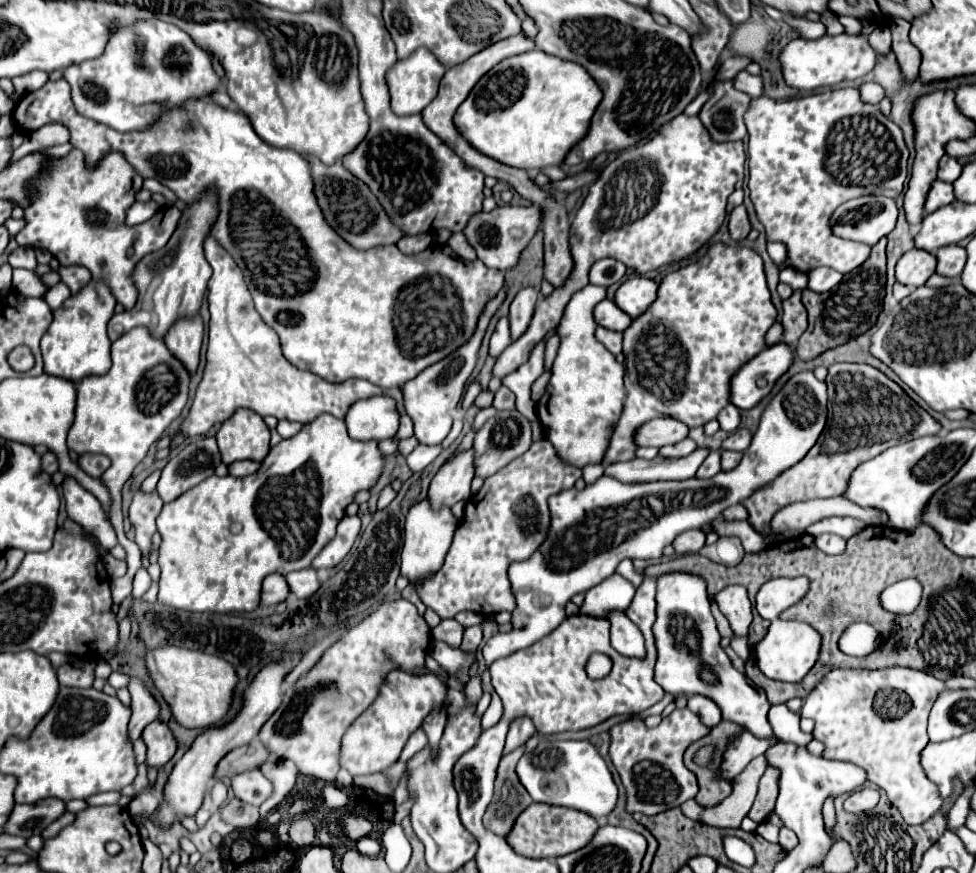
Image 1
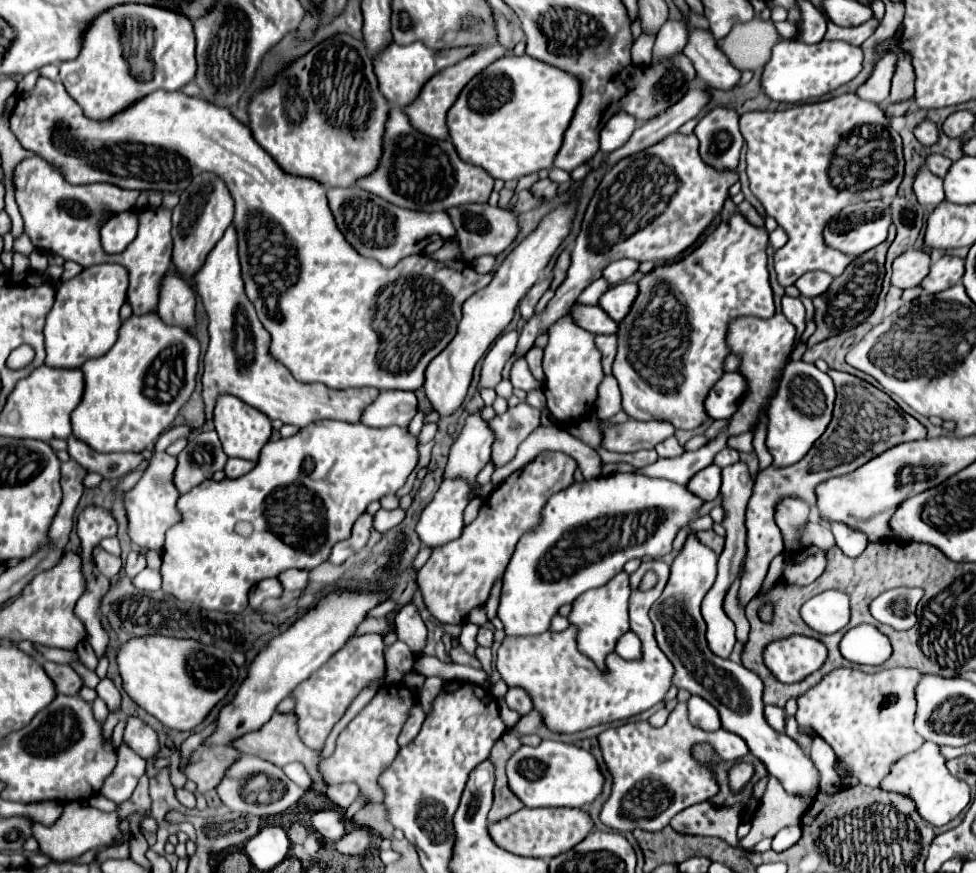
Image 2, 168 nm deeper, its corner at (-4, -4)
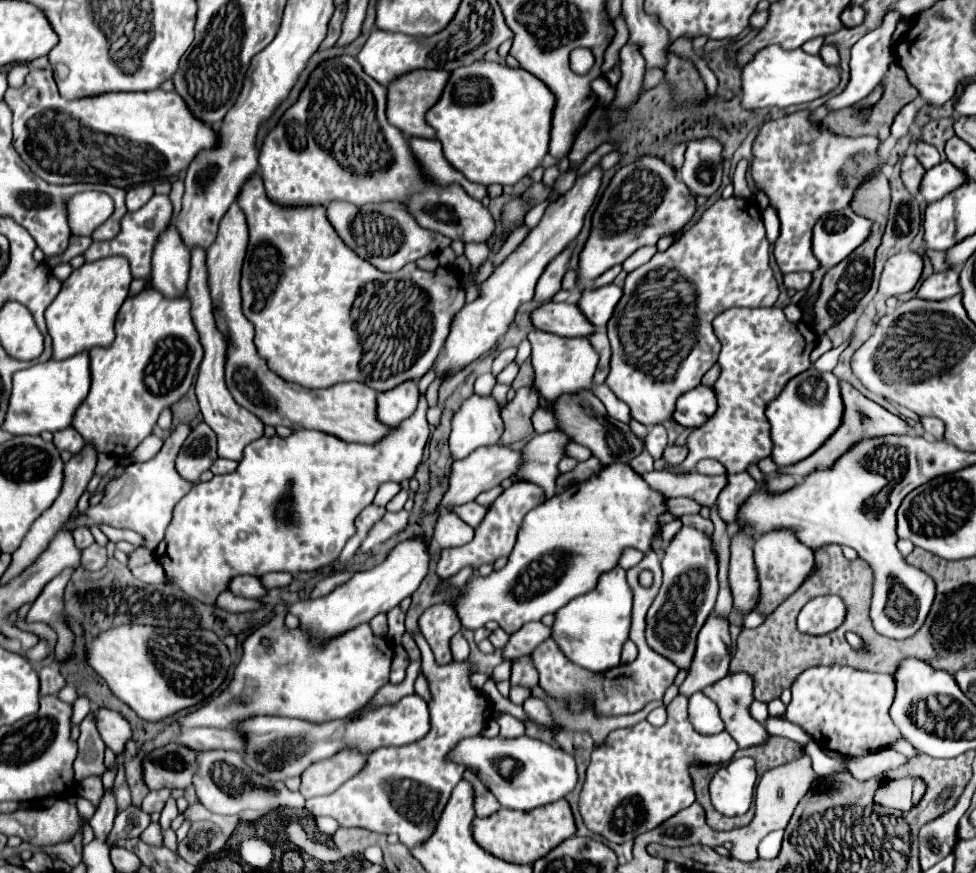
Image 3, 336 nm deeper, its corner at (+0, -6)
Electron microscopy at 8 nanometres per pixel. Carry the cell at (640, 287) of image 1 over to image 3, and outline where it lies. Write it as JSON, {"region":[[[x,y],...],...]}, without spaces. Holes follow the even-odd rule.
{"region":[[[607,284],[595,290],[583,290],[577,306],[595,328],[603,328],[609,322],[619,298],[621,288],[615,284]]]}

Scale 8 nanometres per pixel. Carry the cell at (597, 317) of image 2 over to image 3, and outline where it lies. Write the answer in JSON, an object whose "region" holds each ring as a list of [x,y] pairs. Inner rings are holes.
{"region":[[[545,302],[539,308],[531,312],[531,324],[537,330],[551,332],[557,336],[565,338],[575,338],[575,336],[589,336],[595,328],[585,320],[577,304],[567,304],[567,302]]]}

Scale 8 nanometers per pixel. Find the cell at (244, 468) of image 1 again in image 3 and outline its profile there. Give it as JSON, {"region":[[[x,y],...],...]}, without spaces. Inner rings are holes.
{"region":[[[217,458],[211,466],[211,472],[213,474],[231,474],[233,470],[237,468],[237,462],[235,460],[223,460],[223,458]]]}

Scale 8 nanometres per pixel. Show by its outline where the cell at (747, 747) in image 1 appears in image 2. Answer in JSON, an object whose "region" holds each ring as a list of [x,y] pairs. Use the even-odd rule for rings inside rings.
{"region":[[[685,702],[677,704],[661,728],[653,728],[649,722],[631,722],[601,732],[599,746],[613,776],[613,792],[601,810],[603,824],[615,830],[641,828],[655,832],[665,828],[677,812],[717,794],[715,774],[705,766],[697,766],[697,758],[693,758],[693,746],[701,742],[711,744],[721,760],[739,760],[749,754],[749,746],[741,736],[723,728],[705,732],[693,726],[687,718]]]}

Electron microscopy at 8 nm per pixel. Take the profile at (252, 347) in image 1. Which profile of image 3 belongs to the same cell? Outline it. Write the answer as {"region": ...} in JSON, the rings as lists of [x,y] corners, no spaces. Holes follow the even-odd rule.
{"region":[[[231,204],[227,214],[221,218],[215,242],[207,250],[207,270],[211,298],[215,304],[217,328],[225,332],[225,338],[229,340],[225,380],[235,402],[253,412],[263,424],[269,426],[287,426],[291,430],[321,430],[339,436],[341,440],[361,444],[373,444],[389,436],[389,432],[393,432],[393,426],[381,424],[377,420],[377,392],[367,384],[341,382],[329,388],[311,390],[299,384],[291,384],[267,368],[267,362],[257,354],[257,348],[253,344],[253,324],[241,312],[239,278],[247,244],[249,230],[245,214],[237,204]]]}

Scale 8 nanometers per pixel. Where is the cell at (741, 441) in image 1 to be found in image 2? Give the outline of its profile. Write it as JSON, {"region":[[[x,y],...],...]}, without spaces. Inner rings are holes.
{"region":[[[725,448],[725,450],[721,450],[721,452],[715,456],[715,464],[721,466],[721,468],[725,468],[725,466],[729,466],[729,464],[735,464],[737,460],[739,460],[739,452],[733,450],[733,448]]]}

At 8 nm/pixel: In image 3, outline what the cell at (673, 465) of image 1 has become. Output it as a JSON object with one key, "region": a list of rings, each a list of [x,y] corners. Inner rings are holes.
{"region":[[[731,308],[719,314],[713,322],[715,334],[723,344],[719,354],[721,376],[713,384],[717,396],[717,412],[687,438],[689,454],[675,472],[693,472],[695,464],[703,458],[719,460],[729,474],[745,472],[749,464],[771,456],[771,426],[765,408],[775,400],[785,384],[809,370],[811,350],[817,346],[817,332],[807,322],[789,322],[781,308]]]}

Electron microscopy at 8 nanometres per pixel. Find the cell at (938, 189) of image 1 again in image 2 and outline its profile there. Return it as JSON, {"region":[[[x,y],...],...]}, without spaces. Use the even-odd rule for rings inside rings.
{"region":[[[921,166],[917,178],[915,178],[915,196],[925,208],[935,208],[945,200],[943,180],[935,176],[927,166]]]}

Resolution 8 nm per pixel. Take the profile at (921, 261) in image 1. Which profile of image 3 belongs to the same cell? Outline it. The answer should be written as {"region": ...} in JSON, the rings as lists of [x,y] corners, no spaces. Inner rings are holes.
{"region":[[[901,250],[891,256],[881,272],[879,280],[879,294],[883,296],[899,296],[917,284],[923,270],[923,260],[913,250]]]}

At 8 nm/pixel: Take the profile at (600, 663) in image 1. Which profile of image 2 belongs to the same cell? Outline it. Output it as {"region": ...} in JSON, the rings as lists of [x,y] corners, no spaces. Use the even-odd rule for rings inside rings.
{"region":[[[619,572],[609,584],[583,592],[573,602],[573,612],[569,614],[569,622],[579,628],[579,638],[577,638],[581,646],[579,650],[587,654],[599,670],[605,670],[605,656],[613,652],[621,634],[629,630],[629,596],[631,596],[629,576],[625,572]]]}

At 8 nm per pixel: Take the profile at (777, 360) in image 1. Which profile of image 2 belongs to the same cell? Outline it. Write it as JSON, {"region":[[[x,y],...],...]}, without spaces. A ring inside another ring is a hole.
{"region":[[[727,372],[723,378],[713,386],[709,398],[705,400],[707,414],[715,420],[731,418],[737,412],[747,390],[747,380],[743,380],[741,372]]]}

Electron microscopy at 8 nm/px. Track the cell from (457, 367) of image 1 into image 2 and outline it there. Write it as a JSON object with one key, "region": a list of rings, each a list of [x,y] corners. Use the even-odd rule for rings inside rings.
{"region":[[[573,204],[561,206],[557,210],[553,210],[551,214],[547,214],[541,224],[537,226],[535,232],[531,232],[507,258],[501,266],[497,266],[495,276],[491,280],[489,286],[485,286],[483,290],[479,290],[477,294],[473,294],[465,304],[463,304],[463,318],[459,322],[459,330],[457,336],[453,338],[453,342],[437,356],[433,358],[433,362],[427,366],[425,372],[425,394],[433,406],[433,410],[445,418],[451,416],[465,400],[467,396],[467,388],[471,384],[473,378],[473,370],[475,364],[483,358],[483,354],[489,350],[491,342],[505,330],[505,326],[511,322],[515,308],[519,304],[519,300],[527,294],[527,290],[537,282],[539,274],[545,270],[545,266],[549,264],[551,256],[555,254],[555,250],[559,248],[561,240],[569,234],[571,230],[571,218],[573,218],[575,210]]]}

